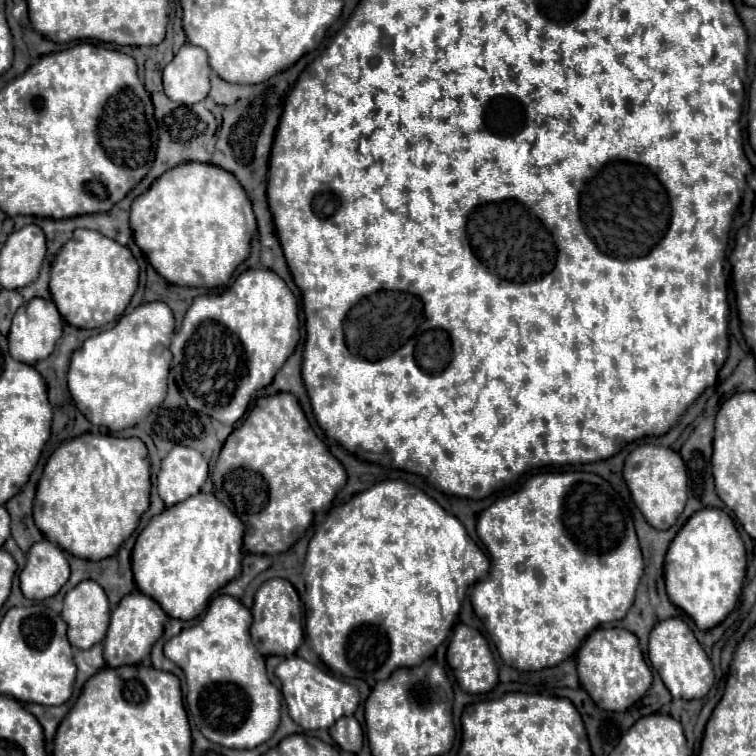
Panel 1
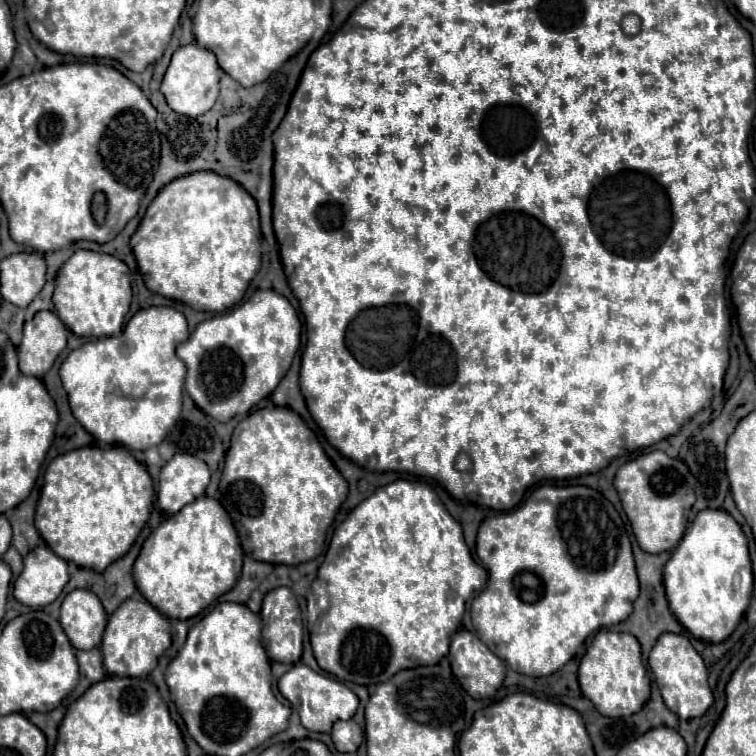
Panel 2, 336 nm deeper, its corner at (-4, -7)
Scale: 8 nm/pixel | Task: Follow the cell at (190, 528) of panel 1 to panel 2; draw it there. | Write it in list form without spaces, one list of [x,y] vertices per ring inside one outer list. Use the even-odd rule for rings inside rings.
[[[198,497],[158,525],[134,563],[140,593],[170,619],[190,619],[228,593],[242,571],[244,551],[230,515],[212,497]]]

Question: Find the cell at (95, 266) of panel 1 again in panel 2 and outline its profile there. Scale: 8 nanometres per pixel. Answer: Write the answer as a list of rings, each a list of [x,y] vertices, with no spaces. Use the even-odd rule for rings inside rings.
[[[78,249],[62,265],[56,277],[54,309],[64,325],[78,337],[102,337],[118,335],[124,327],[124,317],[130,309],[132,287],[128,267],[106,253],[94,253]]]

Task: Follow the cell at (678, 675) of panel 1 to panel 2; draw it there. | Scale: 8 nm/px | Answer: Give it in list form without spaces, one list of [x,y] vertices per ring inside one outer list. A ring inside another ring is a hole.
[[[676,633],[660,635],[650,651],[648,663],[654,673],[656,685],[664,697],[664,703],[672,713],[676,713],[680,719],[692,719],[702,717],[708,711],[708,707],[714,701],[712,691],[708,687],[708,671],[702,657],[696,653],[696,649],[684,635]]]

